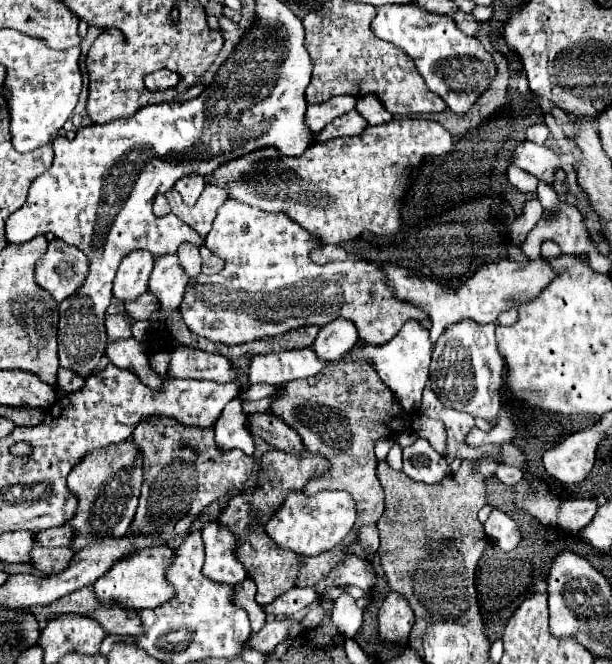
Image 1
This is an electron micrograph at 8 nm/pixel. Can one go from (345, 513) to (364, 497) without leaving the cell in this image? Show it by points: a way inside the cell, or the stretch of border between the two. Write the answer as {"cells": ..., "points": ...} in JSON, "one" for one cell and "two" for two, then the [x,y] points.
{"cells":"two","points":[[311,495],[323,490],[346,490],[355,499],[356,520],[352,532],[336,548],[330,550]]}

